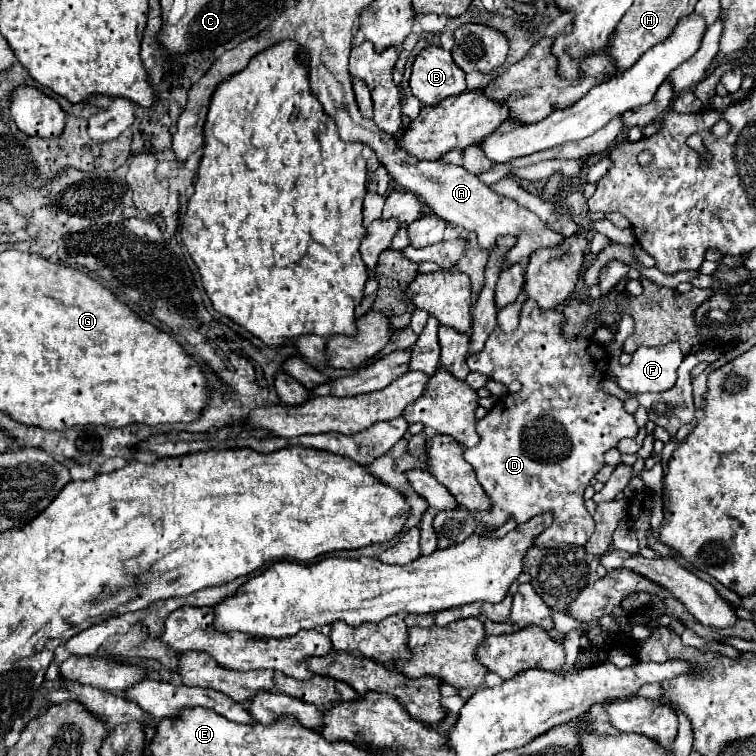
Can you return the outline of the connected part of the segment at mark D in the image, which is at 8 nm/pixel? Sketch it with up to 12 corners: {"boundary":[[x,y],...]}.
{"boundary":[[527,299],[469,367],[521,383],[465,449],[501,527],[585,547],[583,491],[639,433],[609,353]]}

